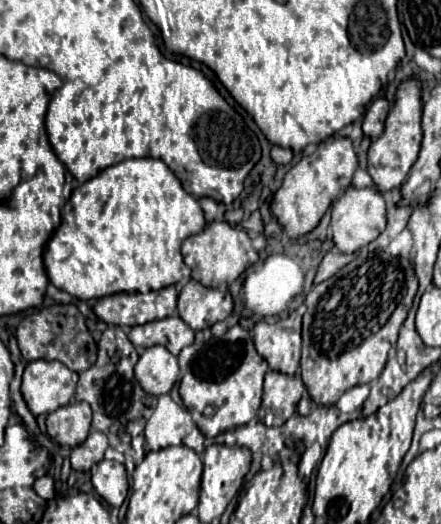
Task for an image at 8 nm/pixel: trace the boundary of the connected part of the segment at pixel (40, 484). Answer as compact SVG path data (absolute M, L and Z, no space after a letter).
M49 474L38 478L33 485L33 489L45 500L51 500L55 495L54 480Z

